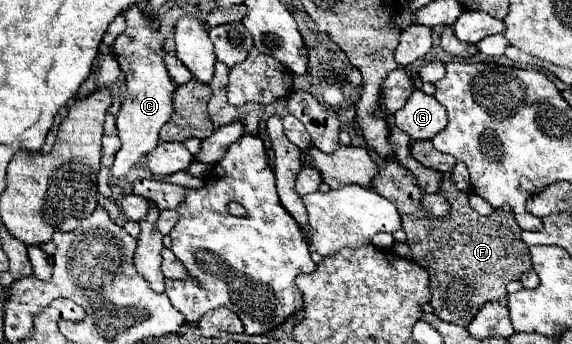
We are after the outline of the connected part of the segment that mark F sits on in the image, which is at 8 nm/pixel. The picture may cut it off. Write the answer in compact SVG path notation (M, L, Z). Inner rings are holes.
M379 163L379 173L371 187L397 207L413 259L429 273L429 303L439 319L467 327L485 303L501 301L507 305L507 283L521 279L525 271L533 269L529 247L521 239L521 229L509 205L495 209L487 217L477 215L469 207L471 191L457 191L451 179L445 177L441 181L441 195L449 201L451 213L445 219L431 219L421 215L421 191L415 177L399 163Z

